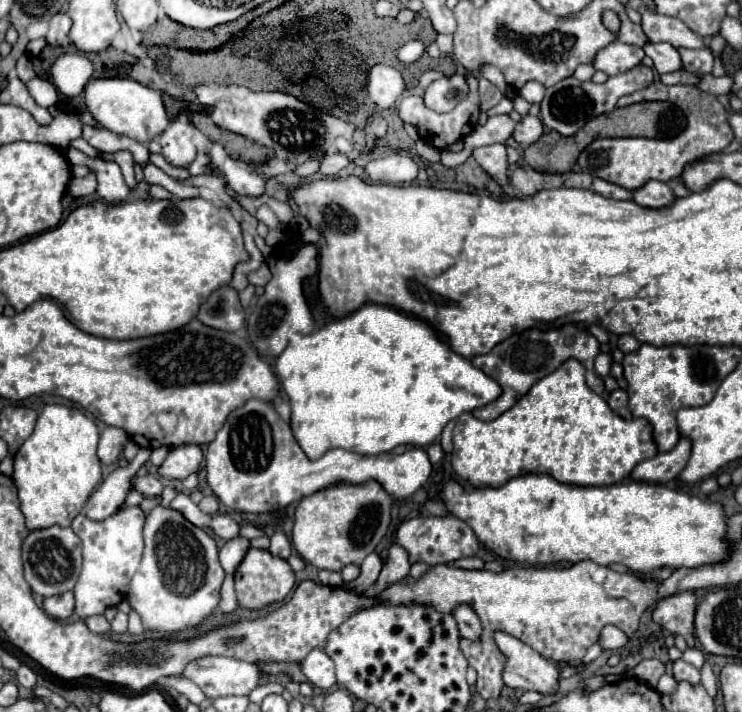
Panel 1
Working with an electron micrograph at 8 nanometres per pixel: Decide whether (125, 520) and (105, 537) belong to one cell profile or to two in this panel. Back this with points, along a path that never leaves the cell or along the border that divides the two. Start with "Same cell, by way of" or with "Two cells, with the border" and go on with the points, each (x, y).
Same cell, by way of (116, 531)

